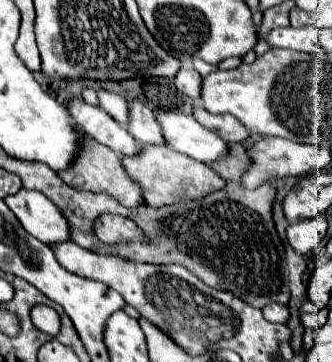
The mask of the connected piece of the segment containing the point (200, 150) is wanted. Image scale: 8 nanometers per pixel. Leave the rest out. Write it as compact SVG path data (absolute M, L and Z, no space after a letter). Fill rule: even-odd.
M157 112L157 120L163 128L167 146L173 150L203 164L213 164L229 156L229 144L219 138L217 132L203 128L193 116L181 112Z

